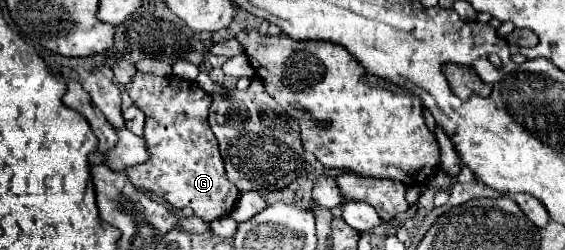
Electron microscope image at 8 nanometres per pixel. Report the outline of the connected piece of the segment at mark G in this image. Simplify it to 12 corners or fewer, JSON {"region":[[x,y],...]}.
{"region":[[138,72],[150,162],[134,186],[204,222],[230,216],[210,94]]}

